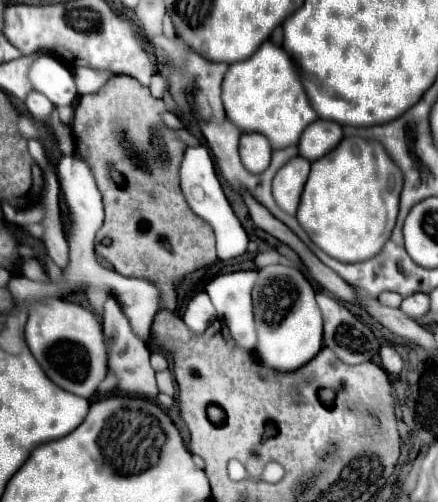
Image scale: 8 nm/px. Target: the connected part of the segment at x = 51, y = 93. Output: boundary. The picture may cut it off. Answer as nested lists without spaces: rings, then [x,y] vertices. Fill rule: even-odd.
[[[40,56],[30,68],[30,82],[56,106],[72,106],[78,98],[74,74],[54,56]]]

